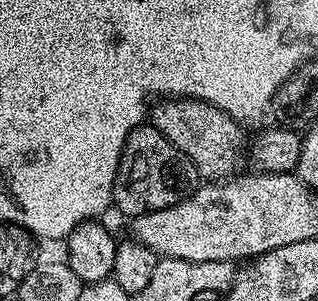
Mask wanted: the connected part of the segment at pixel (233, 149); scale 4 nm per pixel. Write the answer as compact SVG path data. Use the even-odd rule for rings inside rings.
M166 98L159 104L162 105L152 112L154 127L159 128L164 138L168 138L172 146L179 148L193 162L195 173L203 181L221 182L241 169L238 167L242 164L242 151L246 148L246 132L239 121L221 112L215 104L203 100Z

